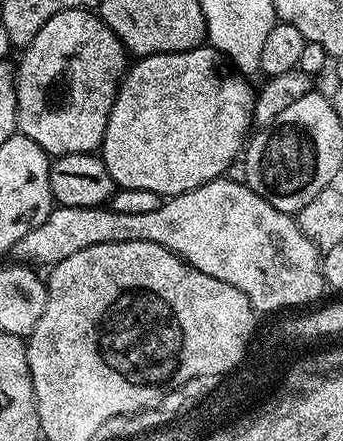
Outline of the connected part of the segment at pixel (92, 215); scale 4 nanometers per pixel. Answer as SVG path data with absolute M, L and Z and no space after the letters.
M222 176L191 192L165 198L159 208L143 212L140 216L120 214L118 210L100 206L57 206L49 213L47 221L39 224L39 228L27 232L27 236L23 236L23 240L17 242L16 257L29 264L56 264L67 260L67 256L73 256L75 252L91 248L95 244L143 240L159 244L172 254L178 254L185 262L199 268L199 272L207 272L207 276L215 276L215 280L223 280L223 284L239 288L239 292L247 296L254 311L289 310L292 306L308 307L316 303L316 298L327 290L325 277L321 275L321 259L317 246L311 244L307 236L303 236L294 215L279 212L279 208L267 204L267 200L259 197L244 181L228 182L227 179L228 177Z

